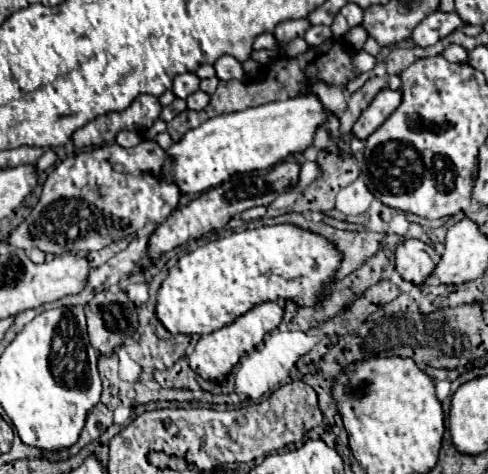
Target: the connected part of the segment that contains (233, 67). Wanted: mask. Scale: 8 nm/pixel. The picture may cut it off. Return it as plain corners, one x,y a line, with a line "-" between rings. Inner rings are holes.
222,56
214,62
214,70
216,70
216,76
220,80
242,80
244,76
244,70
242,70
242,64
232,58
232,56

